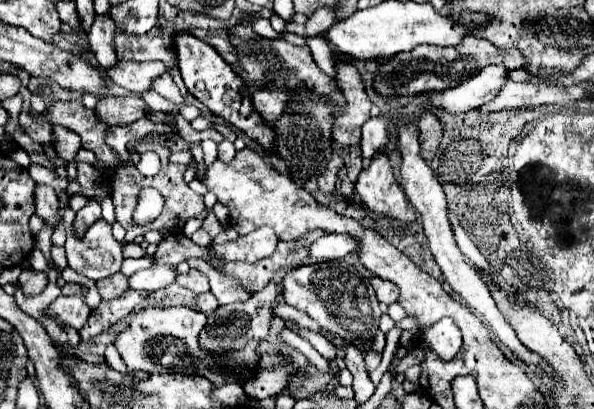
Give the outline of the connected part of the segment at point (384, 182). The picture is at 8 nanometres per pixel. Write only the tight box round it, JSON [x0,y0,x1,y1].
[354,154,416,222]

